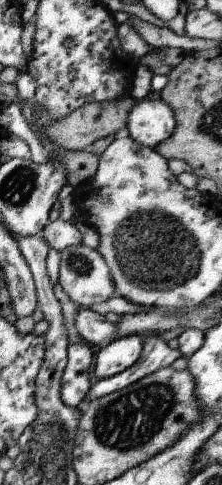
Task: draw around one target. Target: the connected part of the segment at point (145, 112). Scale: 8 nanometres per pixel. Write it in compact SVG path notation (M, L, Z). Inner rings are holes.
M143 98L137 100L137 103L129 109L127 130L125 134L130 136L137 145L143 145L143 147L149 147L149 149L155 150L157 143L165 141L165 139L173 133L173 127L173 113L161 99L158 98L151 101L151 99Z

